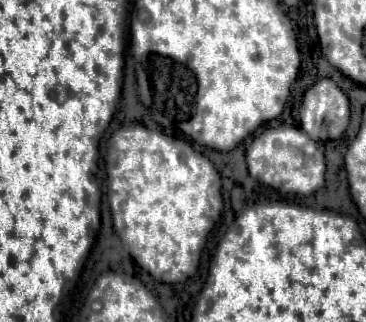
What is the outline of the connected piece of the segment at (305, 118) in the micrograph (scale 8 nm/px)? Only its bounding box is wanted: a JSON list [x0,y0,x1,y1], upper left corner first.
[300,77,350,141]

